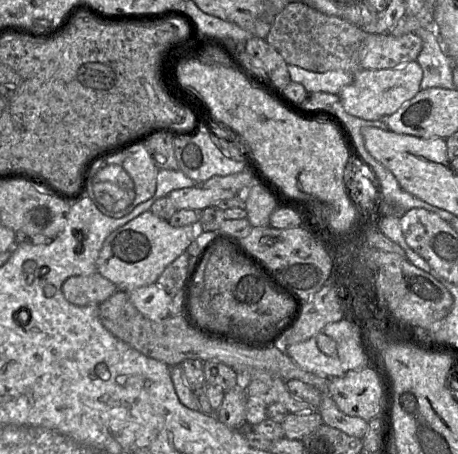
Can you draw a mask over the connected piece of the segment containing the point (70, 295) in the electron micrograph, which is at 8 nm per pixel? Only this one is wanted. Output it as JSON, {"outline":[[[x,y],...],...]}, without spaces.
{"outline":[[[98,272],[71,276],[62,285],[66,300],[77,306],[100,305],[117,290],[115,284]]]}

